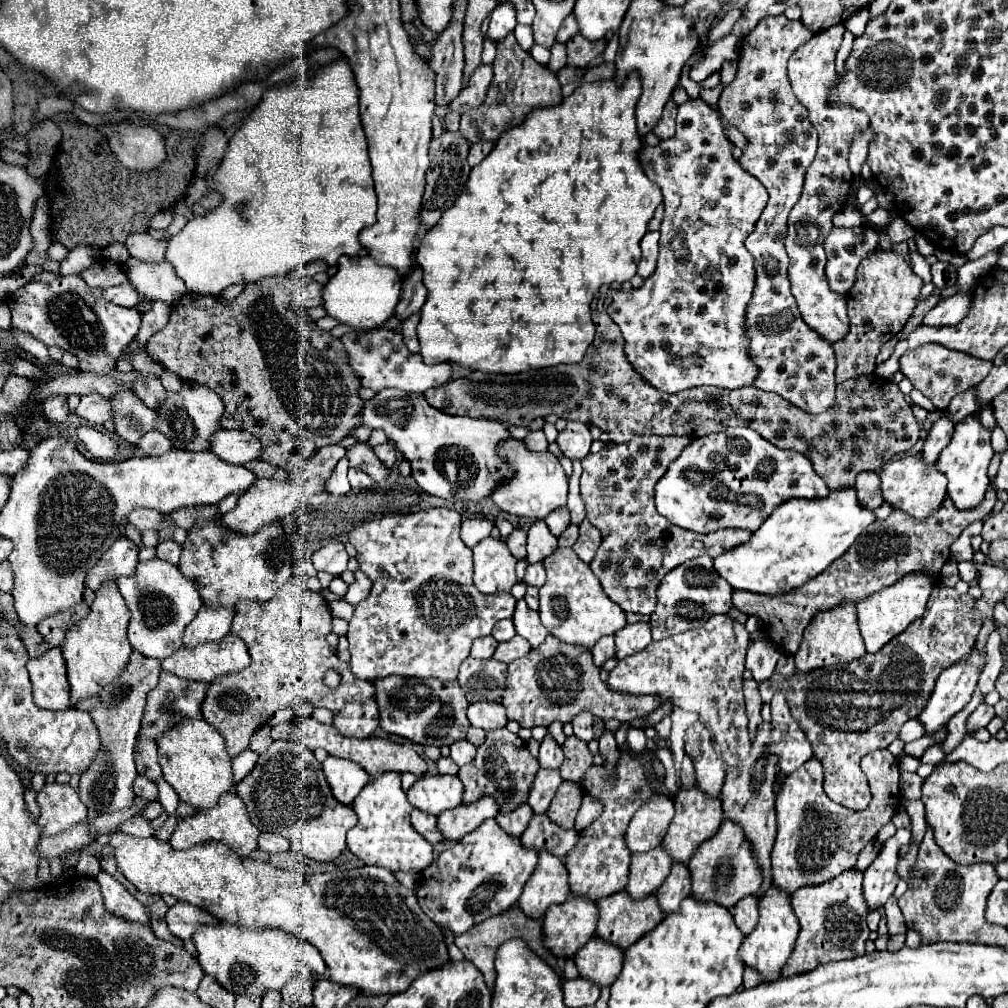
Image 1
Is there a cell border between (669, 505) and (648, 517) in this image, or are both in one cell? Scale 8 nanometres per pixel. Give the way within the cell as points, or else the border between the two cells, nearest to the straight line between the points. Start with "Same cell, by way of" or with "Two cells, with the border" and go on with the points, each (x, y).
Two cells, with the border (682, 452), (679, 458), (670, 464), (665, 475), (656, 484), (654, 500), (657, 511), (671, 523), (695, 533), (705, 534), (718, 530)

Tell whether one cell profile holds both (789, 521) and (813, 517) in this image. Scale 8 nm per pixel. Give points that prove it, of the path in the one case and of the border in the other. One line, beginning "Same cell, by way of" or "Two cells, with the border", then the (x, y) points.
Same cell, by way of (804, 524)

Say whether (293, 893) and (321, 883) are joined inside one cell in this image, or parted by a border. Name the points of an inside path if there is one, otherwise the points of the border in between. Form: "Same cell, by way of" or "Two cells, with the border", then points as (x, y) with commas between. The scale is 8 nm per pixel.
Same cell, by way of (317, 899)

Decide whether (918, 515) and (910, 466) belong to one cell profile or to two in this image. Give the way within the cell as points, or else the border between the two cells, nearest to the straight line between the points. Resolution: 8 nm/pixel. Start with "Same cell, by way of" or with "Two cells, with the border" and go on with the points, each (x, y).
Same cell, by way of (920, 501)

